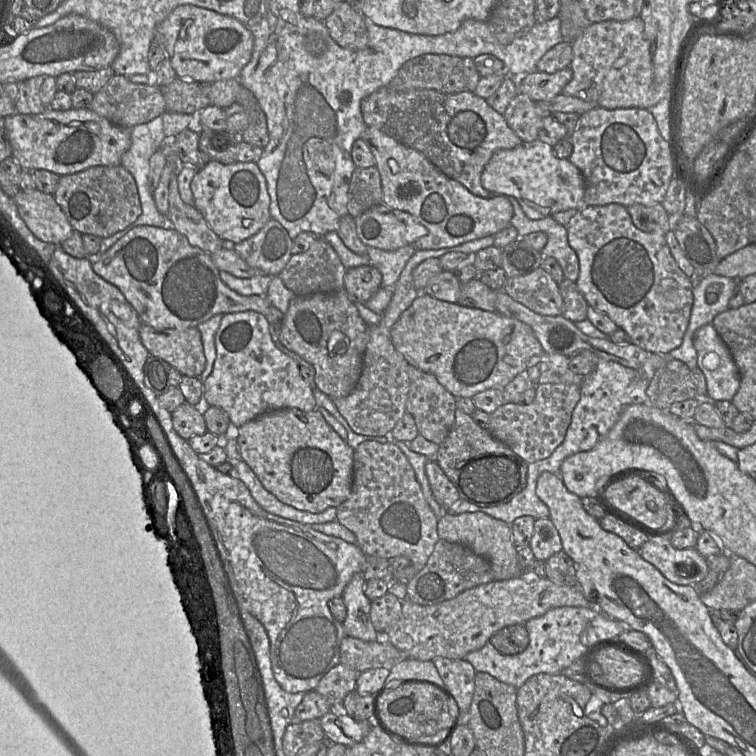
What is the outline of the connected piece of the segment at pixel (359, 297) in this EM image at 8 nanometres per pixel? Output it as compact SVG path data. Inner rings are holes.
M357 266L346 270L344 290L353 303L364 305L381 287L382 275L373 266Z

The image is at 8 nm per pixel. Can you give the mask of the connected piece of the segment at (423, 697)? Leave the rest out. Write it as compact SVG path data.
M408 682L385 693L379 700L378 710L386 729L399 738L427 739L449 731L454 725L444 693L424 682Z

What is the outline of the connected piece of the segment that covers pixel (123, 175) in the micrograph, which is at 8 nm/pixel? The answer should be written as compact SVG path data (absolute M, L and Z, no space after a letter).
M121 165L94 166L60 176L53 196L75 231L102 239L134 223L142 212L135 179Z

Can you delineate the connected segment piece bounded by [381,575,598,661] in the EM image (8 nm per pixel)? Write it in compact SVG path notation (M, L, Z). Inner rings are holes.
M519 575L478 585L433 605L403 600L400 618L381 636L404 657L420 661L432 661L436 657L464 659L468 653L482 648L498 630L514 624L525 625L528 620L563 606L598 609L578 586L556 584L546 577L524 578Z

